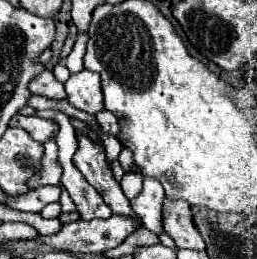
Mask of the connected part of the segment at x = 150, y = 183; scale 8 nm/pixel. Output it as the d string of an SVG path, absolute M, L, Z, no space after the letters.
M144 178L142 192L132 200L132 210L140 216L146 230L154 234L162 234L162 222L160 222L160 208L164 200L164 188L156 178Z

